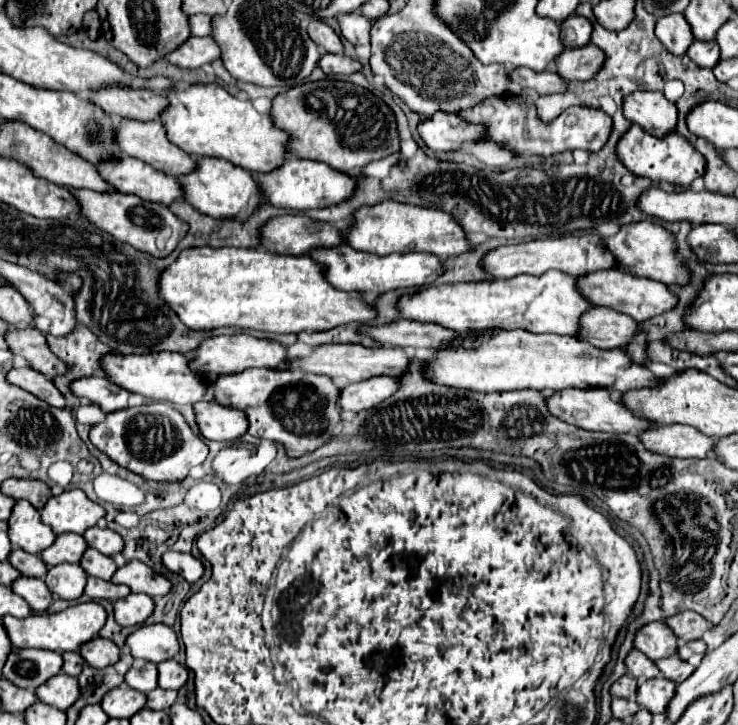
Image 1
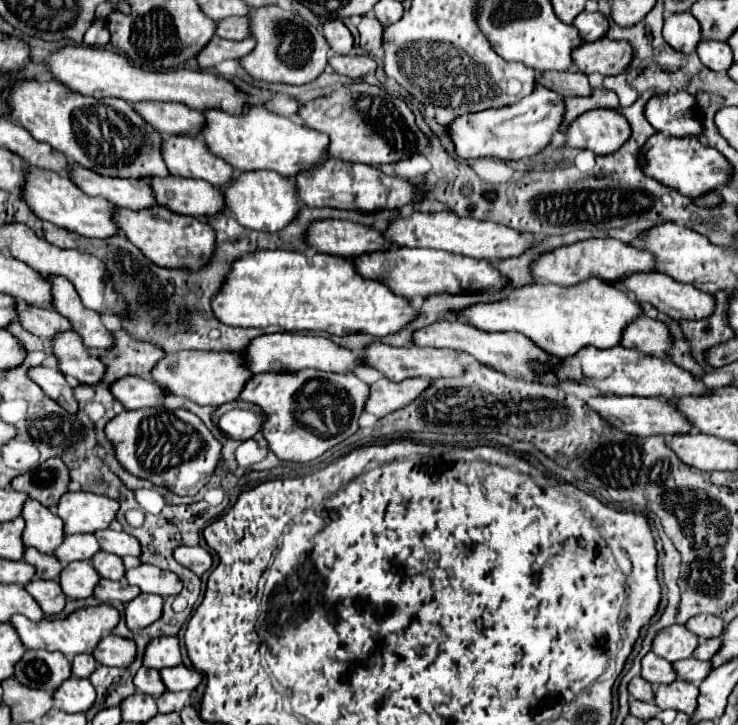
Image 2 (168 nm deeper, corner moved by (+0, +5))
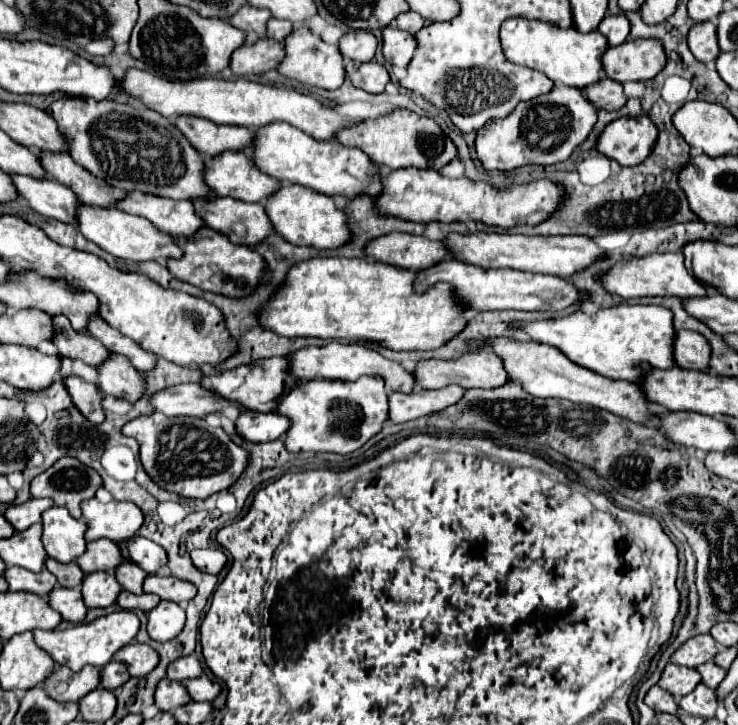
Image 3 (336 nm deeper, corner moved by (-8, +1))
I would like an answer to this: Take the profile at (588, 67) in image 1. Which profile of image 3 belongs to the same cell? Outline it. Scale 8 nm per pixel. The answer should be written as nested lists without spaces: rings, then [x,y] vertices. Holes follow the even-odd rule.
[[[626,40],[604,52],[604,72],[616,82],[650,80],[666,64],[664,48],[658,40]]]

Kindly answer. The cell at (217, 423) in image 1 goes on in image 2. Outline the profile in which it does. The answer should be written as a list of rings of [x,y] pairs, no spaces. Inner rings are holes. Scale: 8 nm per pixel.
[[[236,400],[216,408],[212,420],[228,438],[244,442],[262,430],[266,414],[258,406],[252,406],[250,402]]]

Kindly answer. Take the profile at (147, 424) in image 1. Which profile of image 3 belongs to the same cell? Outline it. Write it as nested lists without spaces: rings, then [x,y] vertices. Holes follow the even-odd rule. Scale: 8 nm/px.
[[[138,416],[124,424],[124,436],[132,436],[140,446],[140,462],[148,476],[164,490],[184,498],[208,498],[230,488],[248,462],[248,452],[236,446],[222,428],[208,426],[202,418]]]

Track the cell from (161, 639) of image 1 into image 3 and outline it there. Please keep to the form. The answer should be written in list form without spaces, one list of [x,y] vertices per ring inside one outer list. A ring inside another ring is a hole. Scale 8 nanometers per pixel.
[[[196,656],[176,658],[176,662],[170,662],[166,670],[168,680],[186,680],[186,678],[196,678],[200,674],[202,674],[202,666]]]

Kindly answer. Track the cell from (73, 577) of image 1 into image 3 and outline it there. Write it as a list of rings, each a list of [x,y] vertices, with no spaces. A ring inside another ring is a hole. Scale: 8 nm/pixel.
[[[92,572],[84,574],[82,582],[82,598],[86,608],[106,608],[116,602],[116,596],[120,592],[120,584],[116,582],[114,574],[108,572]]]

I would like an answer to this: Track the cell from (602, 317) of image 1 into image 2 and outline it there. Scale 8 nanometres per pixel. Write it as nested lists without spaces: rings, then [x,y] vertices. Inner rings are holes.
[[[644,316],[624,330],[622,346],[640,350],[648,356],[668,358],[668,350],[672,348],[672,334],[668,324]]]

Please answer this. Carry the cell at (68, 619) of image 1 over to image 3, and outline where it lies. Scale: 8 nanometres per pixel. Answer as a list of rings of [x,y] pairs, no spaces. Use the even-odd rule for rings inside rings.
[[[118,610],[112,614],[100,616],[90,624],[76,624],[76,626],[66,628],[66,630],[34,630],[32,634],[34,634],[36,644],[42,650],[46,650],[56,664],[64,664],[72,670],[80,670],[86,664],[92,664],[98,668],[108,664],[112,660],[112,654],[118,648],[122,648],[134,640],[138,628],[140,628],[140,620],[134,612]]]

